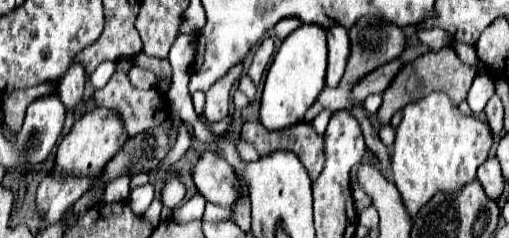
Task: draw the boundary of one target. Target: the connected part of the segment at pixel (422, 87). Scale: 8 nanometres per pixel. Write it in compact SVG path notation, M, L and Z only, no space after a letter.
M443 47L441 51L437 53L423 53L419 55L413 63L407 63L401 67L401 71L395 75L395 79L391 81L391 85L385 89L383 93L383 103L377 111L377 123L383 125L383 123L389 123L393 113L403 109L407 103L413 103L413 101L419 101L423 99L425 95L433 93L433 91L441 91L445 95L449 95L451 103L457 107L461 101L467 99L467 91L471 87L475 79L475 69L465 65L457 53L453 51L453 47Z

